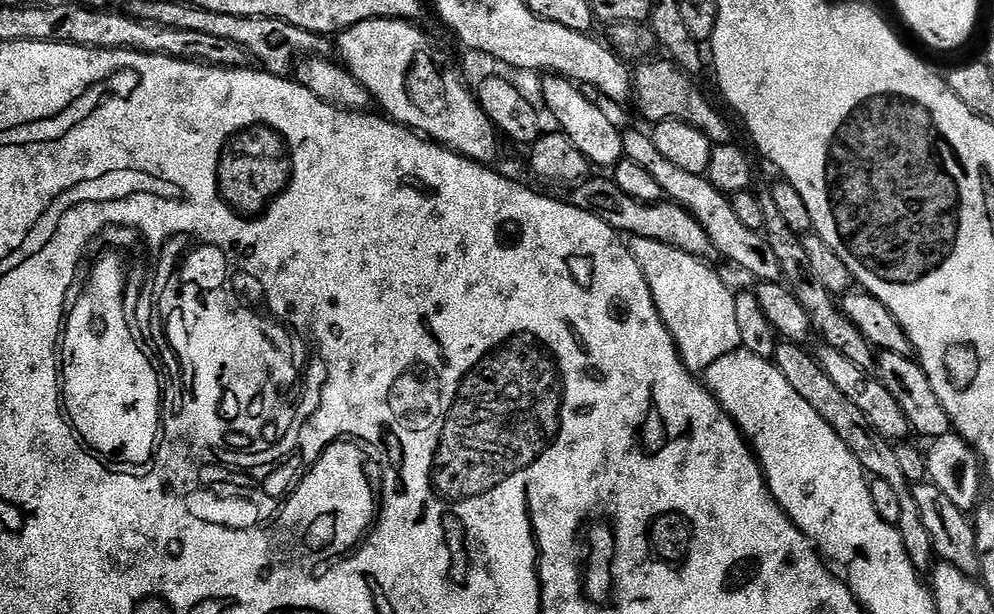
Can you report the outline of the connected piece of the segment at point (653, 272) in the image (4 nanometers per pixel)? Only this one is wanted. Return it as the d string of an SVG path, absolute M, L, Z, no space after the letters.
M635 234L629 235L626 240L634 262L642 270L646 282L650 286L650 294L654 298L654 306L670 334L674 338L676 348L685 368L693 374L702 374L718 358L726 358L726 354L735 352L740 347L738 334L738 318L734 318L736 292L728 289L728 284L708 265L701 257L686 254L686 250L678 250L666 242L658 242L654 238L642 238Z

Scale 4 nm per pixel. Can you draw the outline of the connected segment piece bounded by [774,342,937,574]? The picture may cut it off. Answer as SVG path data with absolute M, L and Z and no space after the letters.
M791 342L777 343L774 357L776 369L782 374L782 378L786 378L786 382L790 382L790 386L794 386L794 391L801 398L806 398L806 402L810 402L810 406L814 406L814 410L822 414L830 430L834 430L834 434L838 434L838 438L846 442L846 450L850 450L850 454L858 458L869 477L885 480L890 482L890 486L894 486L902 505L902 518L898 525L902 534L902 546L906 546L906 554L910 554L910 562L914 562L916 571L927 573L937 559L936 550L932 545L930 530L926 530L922 514L918 514L918 502L914 502L912 493L913 484L906 478L906 474L902 474L893 441L882 438L882 434L878 434L878 430L870 426L868 419L862 415L862 410L858 410L858 406L854 406L854 402L850 402L850 398L846 398L846 394L838 390L838 386L826 376L826 370L822 370L822 366L816 361L815 355L806 349L807 347Z

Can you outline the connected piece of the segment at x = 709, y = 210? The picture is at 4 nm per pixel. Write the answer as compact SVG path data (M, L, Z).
M627 129L623 136L623 152L625 159L638 162L654 177L654 182L662 186L665 197L671 203L680 204L690 215L700 223L702 230L710 238L713 249L717 253L721 252L732 264L737 264L744 272L749 272L752 276L757 276L757 281L774 280L777 282L785 279L782 264L778 260L767 239L761 233L749 230L744 223L738 219L738 214L734 214L734 206L731 199L725 193L719 192L707 175L691 173L682 170L679 166L674 166L667 158L659 153L658 148L649 133L642 133L638 130Z

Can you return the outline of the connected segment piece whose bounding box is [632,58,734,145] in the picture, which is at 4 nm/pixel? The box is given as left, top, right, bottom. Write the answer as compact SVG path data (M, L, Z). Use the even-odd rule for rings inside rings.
M659 59L642 65L640 69L637 67L632 81L634 105L649 120L649 125L655 126L663 120L681 120L702 130L702 134L706 134L713 145L733 143L734 136L727 118L708 101L707 94L696 85L697 81L676 67L671 60Z

